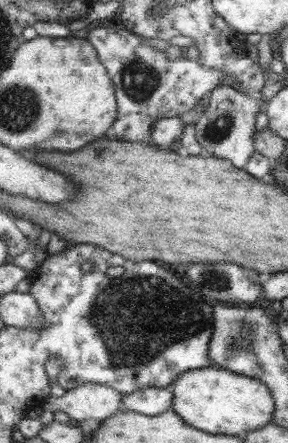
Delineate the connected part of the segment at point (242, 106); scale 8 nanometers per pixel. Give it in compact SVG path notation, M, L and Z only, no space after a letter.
M223 85L214 88L209 93L207 108L194 124L194 139L200 146L203 155L227 159L236 169L243 169L247 160L256 150L253 147L253 134L255 134L255 116L263 112L260 96L245 95Z

